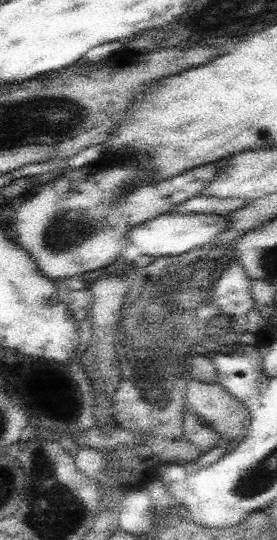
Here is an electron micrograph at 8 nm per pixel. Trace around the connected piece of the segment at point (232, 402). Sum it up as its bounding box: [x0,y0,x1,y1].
[184,379,251,445]

